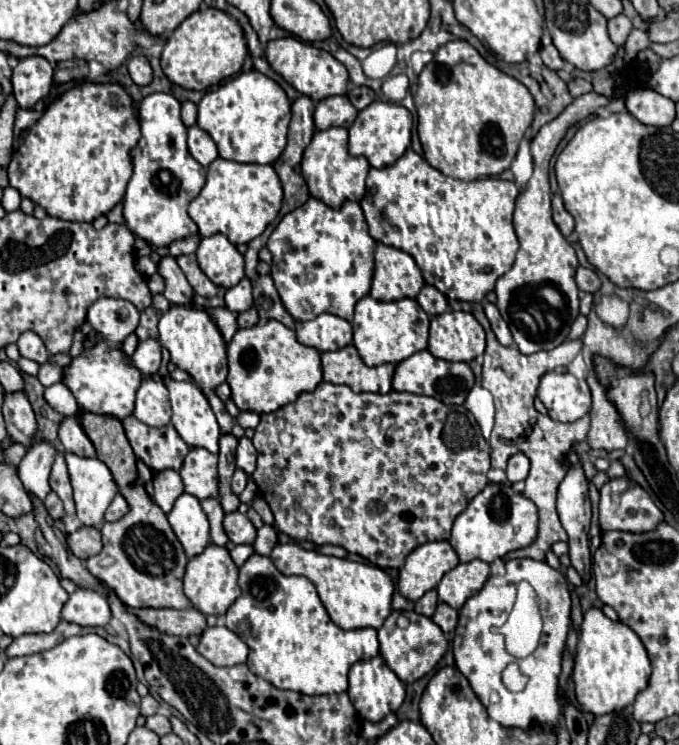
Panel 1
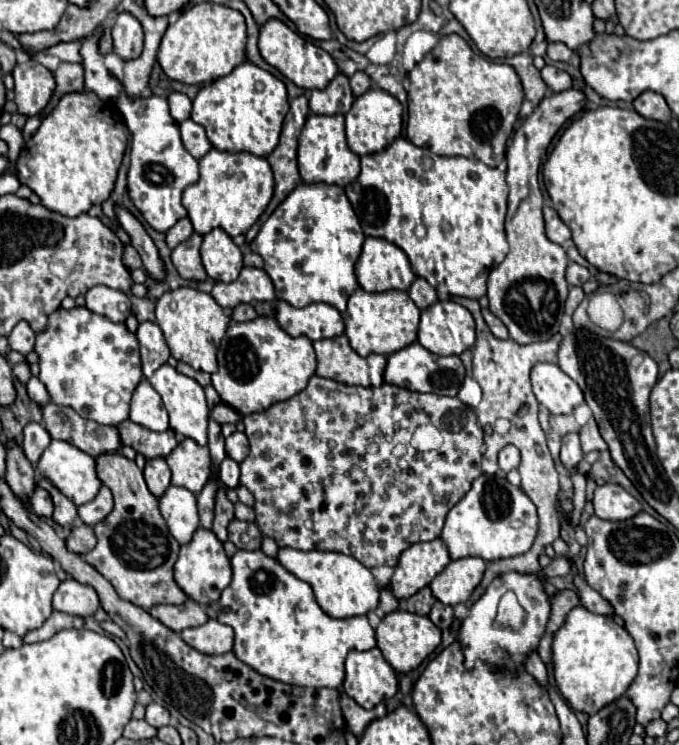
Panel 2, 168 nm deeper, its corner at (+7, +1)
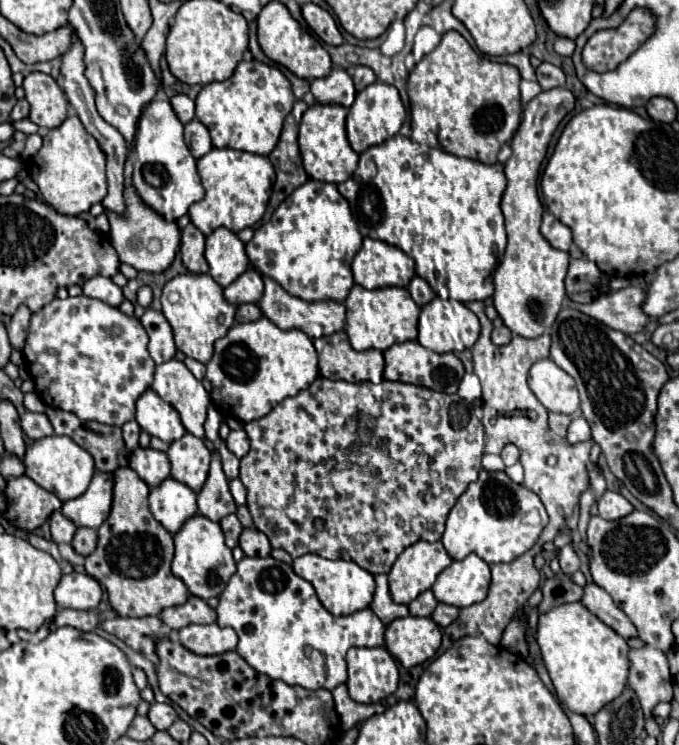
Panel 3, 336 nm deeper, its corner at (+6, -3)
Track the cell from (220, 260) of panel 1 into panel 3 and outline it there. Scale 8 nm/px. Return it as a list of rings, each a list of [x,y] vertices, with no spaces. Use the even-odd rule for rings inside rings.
[[[216,228],[210,236],[206,236],[206,260],[210,266],[210,276],[222,288],[248,270],[244,244],[228,228]]]

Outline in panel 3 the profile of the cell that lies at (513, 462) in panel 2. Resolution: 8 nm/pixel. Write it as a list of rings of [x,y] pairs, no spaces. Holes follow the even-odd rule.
[[[508,444],[508,446],[504,446],[504,450],[502,450],[502,460],[504,460],[504,464],[506,466],[512,466],[512,464],[516,464],[518,462],[518,458],[520,458],[520,452],[518,452],[518,448],[514,446],[514,444]]]

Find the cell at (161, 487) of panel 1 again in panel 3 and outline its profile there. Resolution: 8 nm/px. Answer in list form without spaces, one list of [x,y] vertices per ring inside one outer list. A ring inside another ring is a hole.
[[[136,448],[130,456],[130,468],[136,470],[136,474],[150,486],[156,488],[170,476],[170,462],[164,452],[158,450],[142,450]]]

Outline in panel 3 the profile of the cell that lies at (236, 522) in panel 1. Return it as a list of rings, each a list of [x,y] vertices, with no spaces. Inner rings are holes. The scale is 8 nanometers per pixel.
[[[244,528],[240,536],[240,548],[244,550],[246,556],[268,556],[270,554],[270,542],[266,534],[262,534],[256,528]]]

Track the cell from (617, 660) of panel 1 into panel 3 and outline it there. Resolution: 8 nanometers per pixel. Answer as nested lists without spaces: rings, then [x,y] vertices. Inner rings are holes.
[[[580,602],[562,604],[542,614],[536,642],[558,698],[576,714],[594,716],[628,684],[630,660],[626,640],[590,614]]]

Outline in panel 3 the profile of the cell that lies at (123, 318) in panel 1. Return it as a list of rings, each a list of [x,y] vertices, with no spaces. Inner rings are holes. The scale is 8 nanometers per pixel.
[[[94,276],[94,278],[90,278],[90,280],[82,286],[82,290],[84,290],[84,296],[102,300],[102,302],[110,304],[112,308],[120,308],[120,304],[124,302],[122,290],[120,290],[110,278],[104,278],[104,276]]]

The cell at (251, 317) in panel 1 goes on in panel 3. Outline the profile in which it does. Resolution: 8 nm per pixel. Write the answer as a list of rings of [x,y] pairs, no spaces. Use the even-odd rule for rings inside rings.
[[[240,304],[236,308],[236,322],[254,322],[260,316],[262,316],[262,312],[256,304]]]

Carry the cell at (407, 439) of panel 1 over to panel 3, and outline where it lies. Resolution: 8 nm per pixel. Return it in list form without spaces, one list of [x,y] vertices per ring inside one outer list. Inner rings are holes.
[[[318,376],[306,390],[298,392],[292,398],[282,400],[282,404],[272,408],[270,414],[248,422],[244,430],[250,438],[250,452],[240,460],[240,480],[250,494],[248,496],[250,500],[246,500],[246,506],[254,518],[254,526],[268,536],[272,548],[282,548],[292,558],[312,552],[330,560],[350,560],[350,562],[356,562],[360,568],[366,568],[366,572],[370,574],[388,574],[394,560],[410,544],[416,544],[418,540],[436,542],[442,538],[446,516],[450,508],[456,504],[458,496],[466,492],[468,484],[478,480],[478,472],[482,468],[480,460],[484,454],[482,422],[474,414],[474,408],[468,402],[464,402],[458,394],[444,394],[444,392],[434,392],[434,390],[414,386],[414,384],[388,382],[388,380],[382,380],[376,386],[370,382],[350,384],[344,380],[328,380],[324,376]],[[414,520],[420,520],[420,534],[412,528]]]

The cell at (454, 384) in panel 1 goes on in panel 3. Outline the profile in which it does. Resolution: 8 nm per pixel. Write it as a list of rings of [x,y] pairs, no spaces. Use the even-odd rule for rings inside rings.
[[[416,340],[394,344],[384,352],[384,358],[386,358],[384,380],[392,380],[392,382],[400,380],[400,382],[430,388],[436,392],[446,392],[446,394],[458,392],[458,384],[462,382],[462,376],[464,376],[464,366],[456,354],[438,354],[438,352],[426,350]]]

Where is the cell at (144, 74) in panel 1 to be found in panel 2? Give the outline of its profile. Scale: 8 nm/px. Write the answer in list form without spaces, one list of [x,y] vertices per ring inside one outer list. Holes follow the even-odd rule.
[[[119,12],[113,26],[113,46],[115,54],[123,60],[137,58],[143,50],[143,28],[141,22],[131,12]]]

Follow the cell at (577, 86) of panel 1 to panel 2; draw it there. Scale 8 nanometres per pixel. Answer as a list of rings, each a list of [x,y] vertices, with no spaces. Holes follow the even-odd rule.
[[[545,64],[541,70],[541,78],[551,92],[561,92],[561,90],[571,88],[571,76],[565,70],[559,70],[555,66]]]

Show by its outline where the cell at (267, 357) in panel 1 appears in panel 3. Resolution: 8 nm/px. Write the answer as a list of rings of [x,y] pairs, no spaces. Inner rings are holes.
[[[262,316],[262,318],[256,320],[256,322],[234,324],[234,326],[228,330],[228,334],[214,344],[214,356],[212,356],[212,360],[208,362],[206,368],[208,368],[206,378],[208,378],[210,384],[212,384],[212,402],[214,402],[214,406],[216,406],[218,410],[222,410],[226,416],[234,416],[234,418],[238,418],[240,422],[246,424],[246,422],[252,422],[252,420],[256,420],[256,418],[266,416],[266,414],[268,414],[276,404],[280,404],[284,398],[296,396],[300,390],[306,390],[306,388],[316,380],[316,376],[318,376],[318,356],[316,356],[316,352],[314,352],[312,340],[310,340],[302,330],[280,330],[276,324],[272,324],[270,320],[266,320],[266,316]]]

